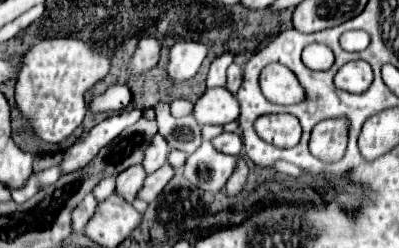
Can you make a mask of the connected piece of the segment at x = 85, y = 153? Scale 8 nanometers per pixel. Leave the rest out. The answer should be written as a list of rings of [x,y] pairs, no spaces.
[[[131,110],[131,112],[113,114],[113,116],[105,118],[103,122],[99,122],[83,138],[79,138],[69,150],[65,150],[63,160],[59,164],[61,174],[79,170],[85,164],[89,164],[103,146],[107,146],[113,138],[117,138],[121,134],[121,130],[125,130],[139,118],[141,118],[141,110]]]

